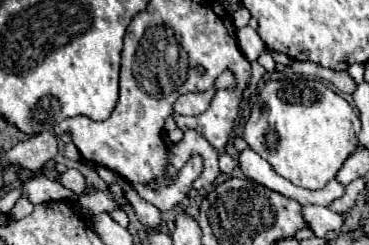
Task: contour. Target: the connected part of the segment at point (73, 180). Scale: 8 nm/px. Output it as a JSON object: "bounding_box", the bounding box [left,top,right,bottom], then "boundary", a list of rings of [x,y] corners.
{"bounding_box":[57,169,87,195],"boundary":[[[67,169],[67,171],[59,173],[59,175],[57,175],[57,183],[61,183],[63,187],[75,191],[77,195],[83,195],[83,191],[85,191],[85,187],[87,187],[85,177],[83,177],[77,169]]]}

